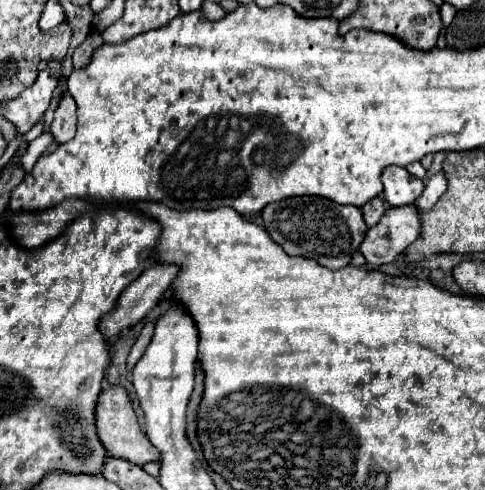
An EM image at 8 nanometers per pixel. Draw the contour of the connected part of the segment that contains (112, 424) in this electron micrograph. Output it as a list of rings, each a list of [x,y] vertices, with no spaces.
[[[116,385],[100,393],[100,399],[96,405],[96,427],[98,427],[98,437],[104,443],[108,455],[126,459],[136,465],[144,465],[148,461],[160,461],[160,451],[156,451],[156,447],[152,447],[150,439],[144,435],[138,423],[138,417],[134,413],[132,401],[124,387]]]

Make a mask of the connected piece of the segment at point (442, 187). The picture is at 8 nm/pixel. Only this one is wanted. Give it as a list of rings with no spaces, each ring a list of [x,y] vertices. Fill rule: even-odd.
[[[438,171],[434,177],[428,179],[428,183],[426,183],[422,195],[416,199],[416,205],[420,207],[420,211],[432,209],[432,207],[438,203],[438,199],[444,195],[446,189],[448,189],[446,175],[444,175],[444,171]]]

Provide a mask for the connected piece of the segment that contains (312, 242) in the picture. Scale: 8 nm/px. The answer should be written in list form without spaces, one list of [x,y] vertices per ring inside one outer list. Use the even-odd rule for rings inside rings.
[[[292,197],[278,203],[270,203],[262,211],[264,227],[268,235],[284,247],[288,255],[302,255],[316,259],[320,265],[340,269],[350,263],[354,251],[358,251],[368,227],[362,219],[362,211],[354,205],[340,205],[326,197]]]

